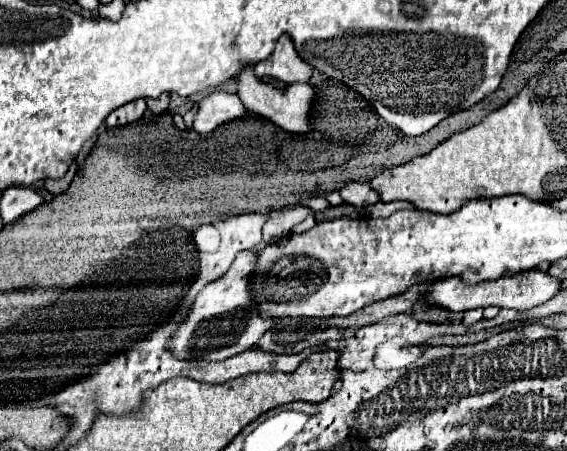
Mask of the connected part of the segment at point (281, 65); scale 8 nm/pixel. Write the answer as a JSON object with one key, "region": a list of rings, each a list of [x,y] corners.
{"region":[[[281,36],[275,48],[275,54],[271,54],[267,60],[253,66],[255,76],[273,76],[285,84],[293,82],[309,82],[313,68],[299,60],[299,54],[295,52],[291,38]]]}

